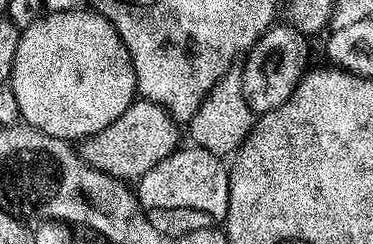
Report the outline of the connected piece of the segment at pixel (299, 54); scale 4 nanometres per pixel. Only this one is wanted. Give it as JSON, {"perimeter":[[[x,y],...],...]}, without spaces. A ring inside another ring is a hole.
{"perimeter":[[[291,25],[280,26],[269,27],[265,35],[242,59],[244,71],[242,70],[240,80],[246,97],[246,105],[250,105],[250,109],[257,116],[278,109],[278,105],[282,105],[282,101],[286,101],[294,93],[294,89],[310,67],[308,64],[309,40]]]}

